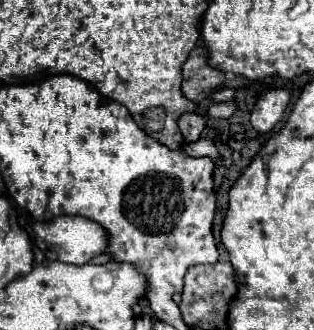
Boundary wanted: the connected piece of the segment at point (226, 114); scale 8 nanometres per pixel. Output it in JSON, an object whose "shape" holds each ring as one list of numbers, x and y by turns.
{"shape":[[224,102,224,104,210,104,206,110,206,118,229,119,236,112,234,102]]}

